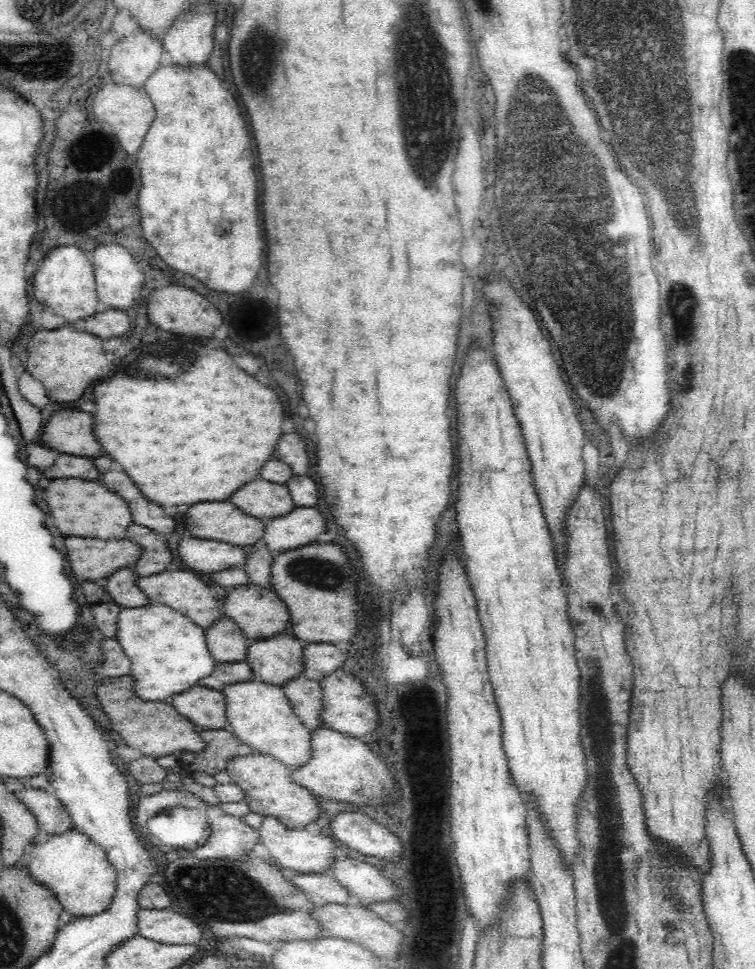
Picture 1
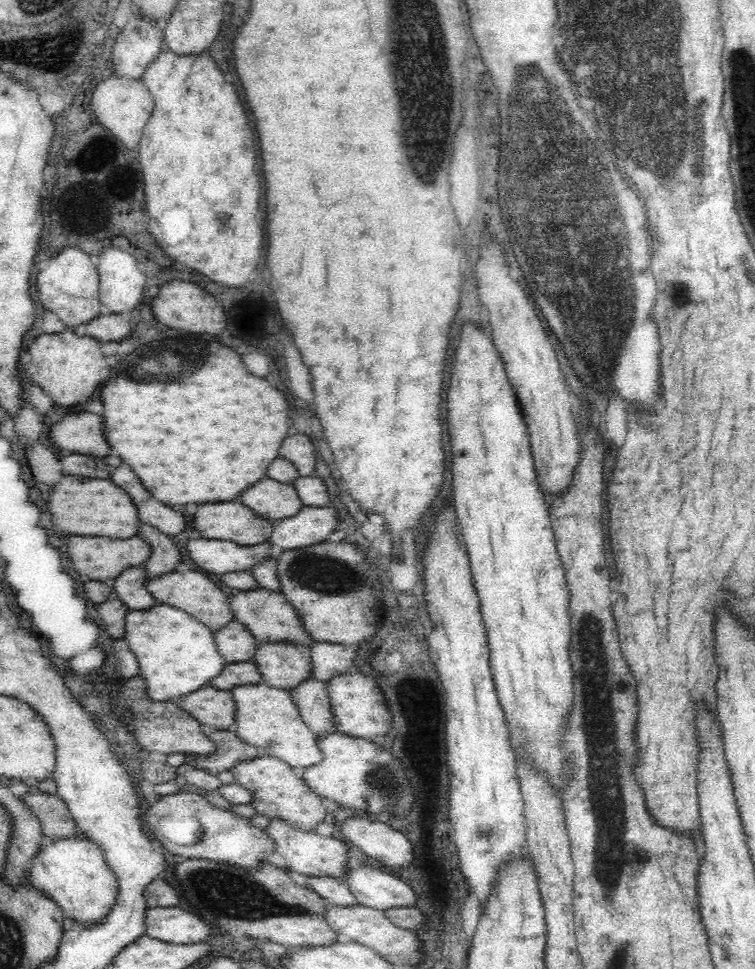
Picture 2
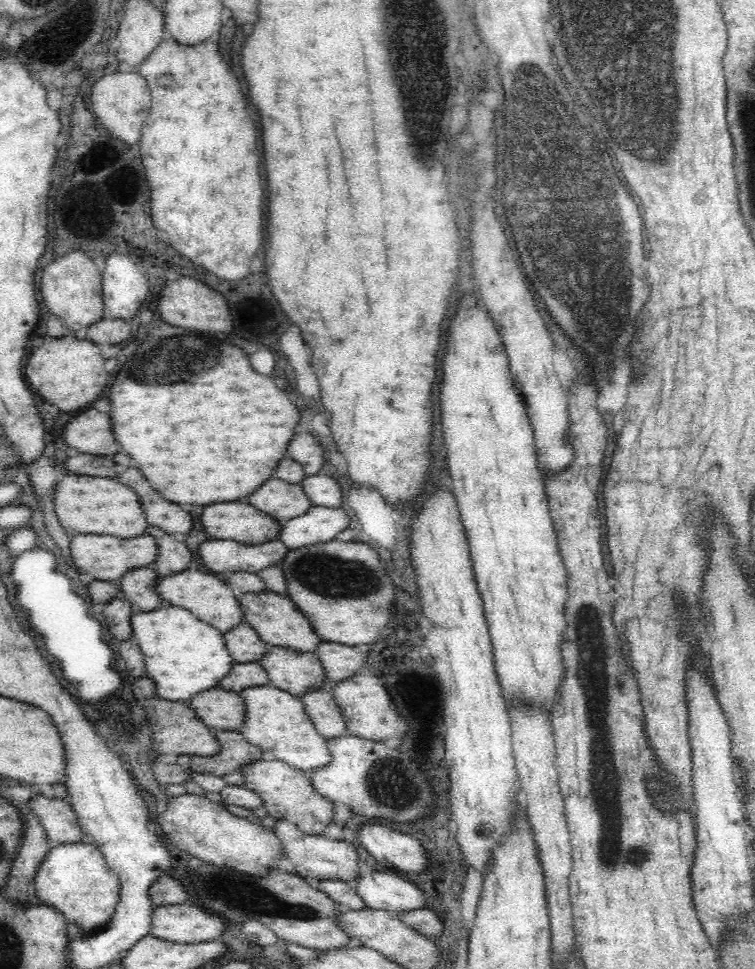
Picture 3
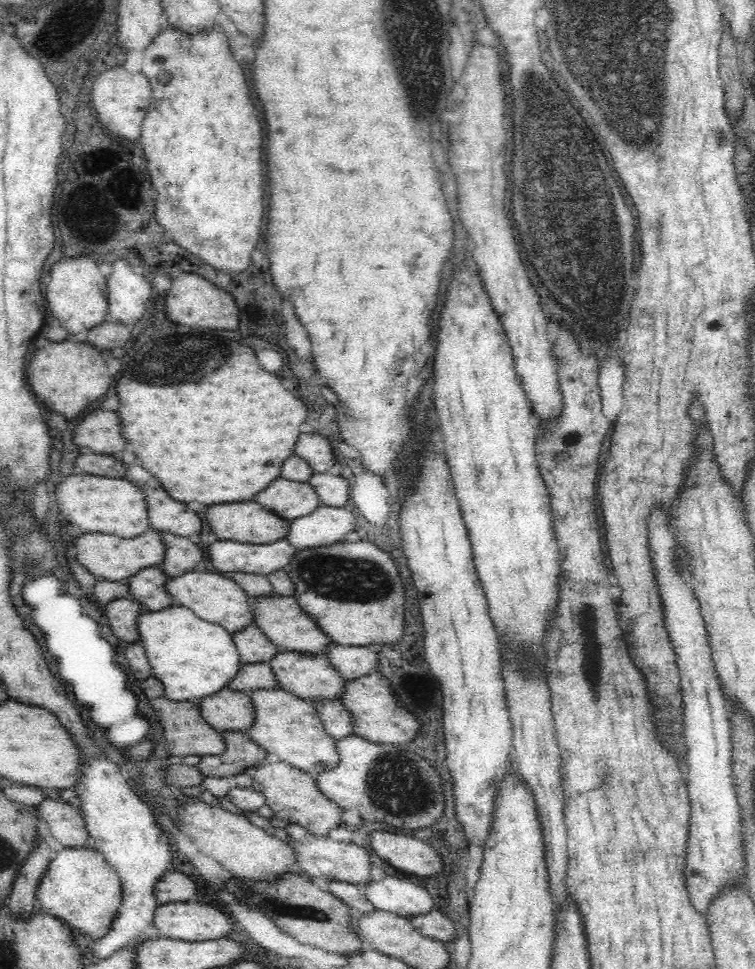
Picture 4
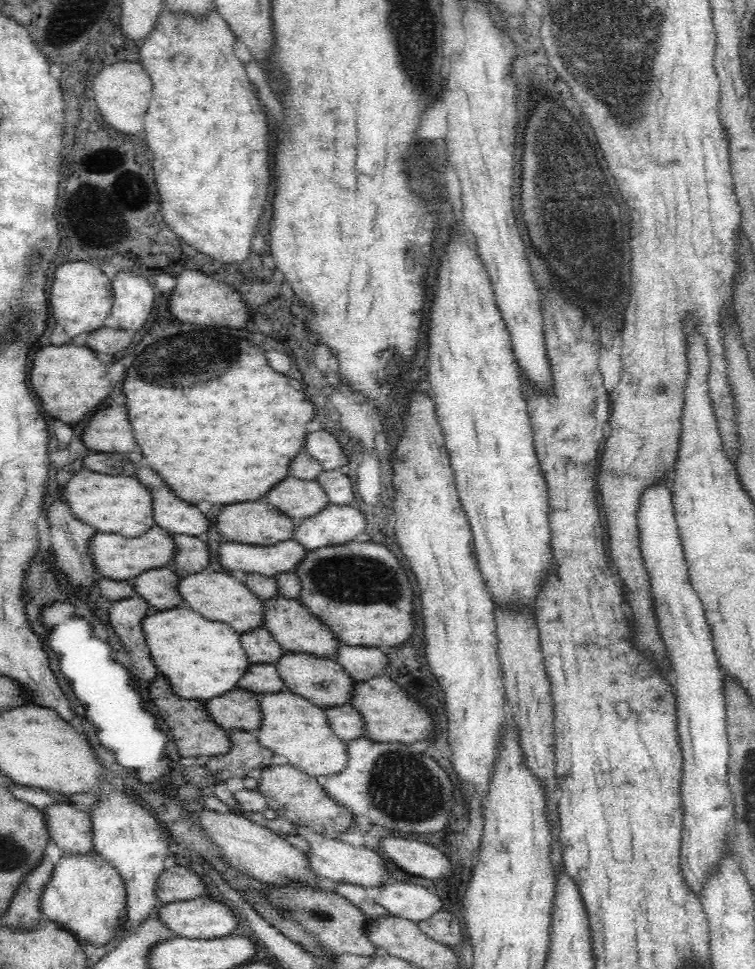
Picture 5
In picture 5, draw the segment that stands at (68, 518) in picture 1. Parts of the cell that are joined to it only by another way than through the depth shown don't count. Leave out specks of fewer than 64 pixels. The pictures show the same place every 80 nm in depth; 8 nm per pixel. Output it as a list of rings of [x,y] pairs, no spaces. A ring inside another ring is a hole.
[[[82,470],[68,480],[64,492],[60,492],[60,497],[66,501],[74,516],[94,526],[98,532],[110,532],[134,538],[154,526],[150,492],[134,476],[110,476]]]

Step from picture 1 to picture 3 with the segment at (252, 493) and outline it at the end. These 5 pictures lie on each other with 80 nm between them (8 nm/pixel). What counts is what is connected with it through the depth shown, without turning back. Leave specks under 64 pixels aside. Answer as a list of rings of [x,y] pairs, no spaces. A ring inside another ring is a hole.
[[[278,478],[266,480],[266,484],[258,486],[258,490],[246,500],[282,525],[295,516],[302,516],[312,505],[300,485],[282,482]]]

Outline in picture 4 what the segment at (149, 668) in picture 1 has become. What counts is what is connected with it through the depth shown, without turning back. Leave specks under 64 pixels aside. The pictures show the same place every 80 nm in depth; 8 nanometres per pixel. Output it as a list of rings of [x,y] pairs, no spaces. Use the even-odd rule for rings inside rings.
[[[172,604],[157,611],[144,610],[136,622],[152,677],[162,683],[170,700],[196,701],[222,690],[241,664],[232,634],[218,624],[201,620],[190,608]]]

